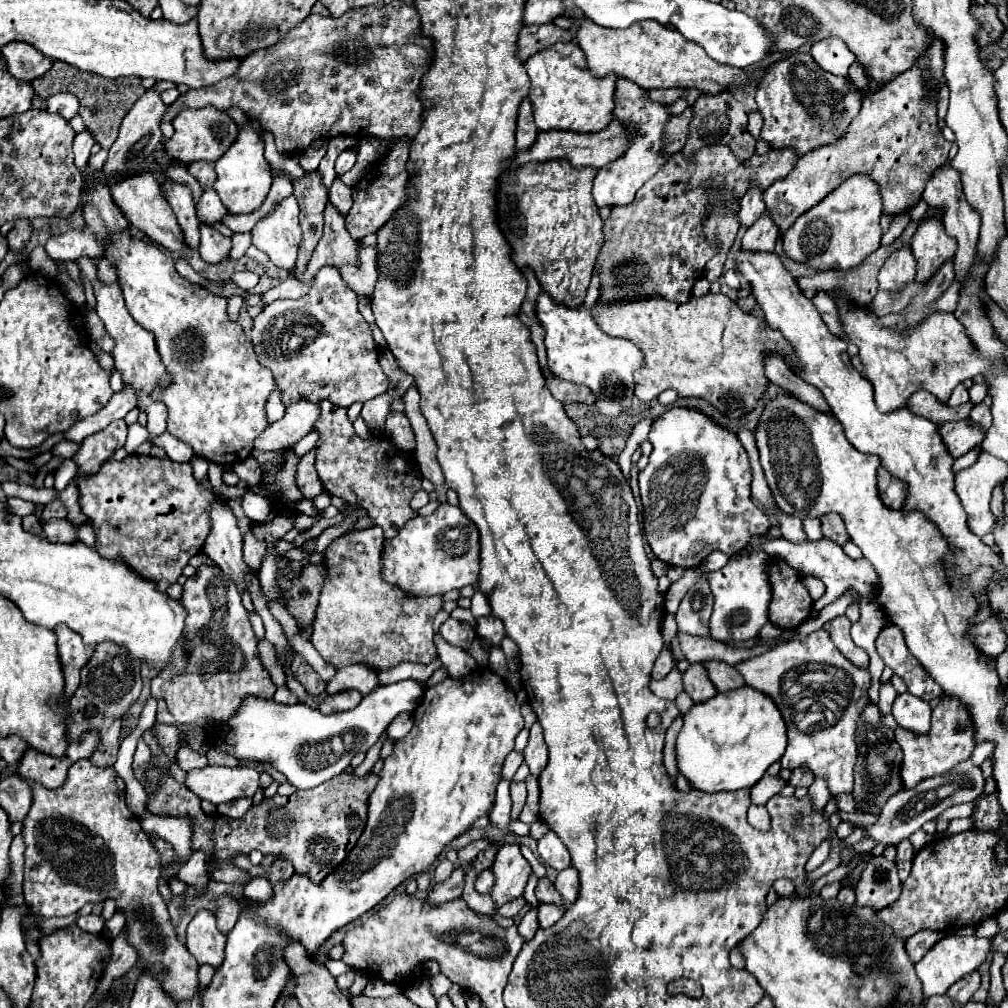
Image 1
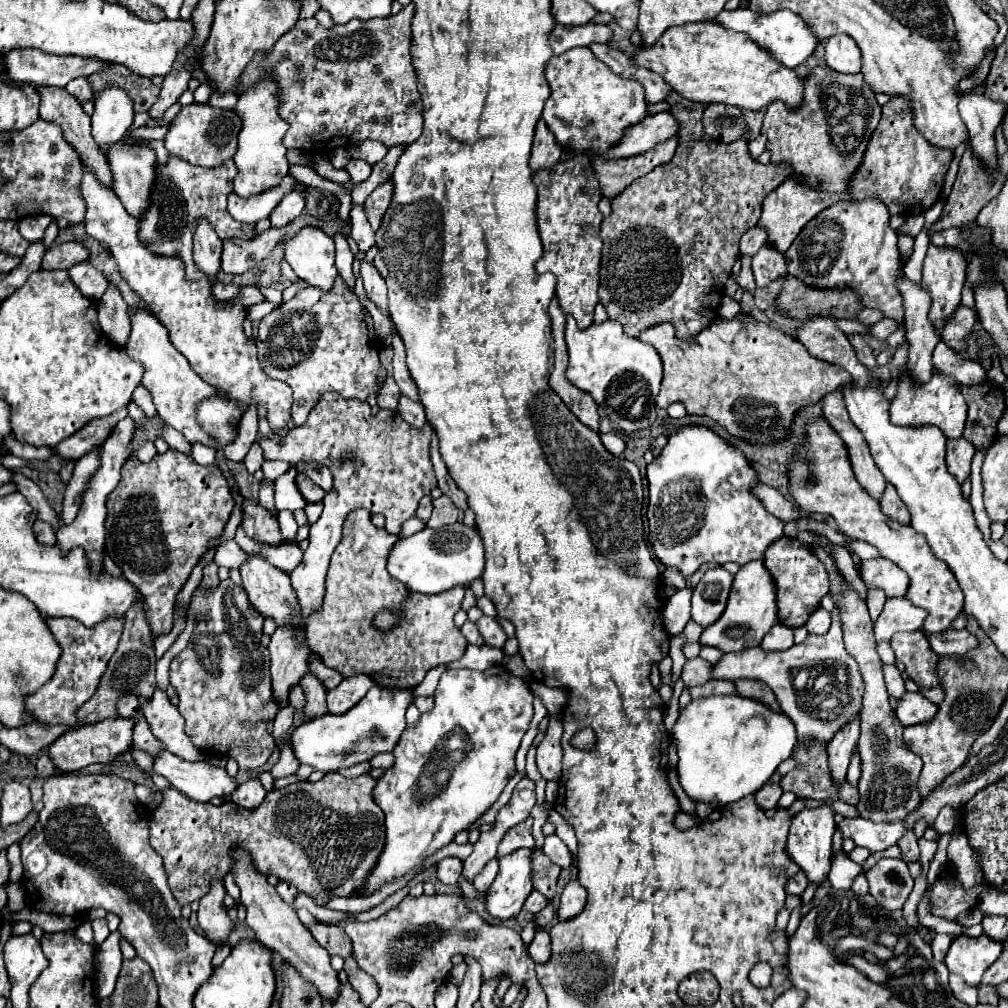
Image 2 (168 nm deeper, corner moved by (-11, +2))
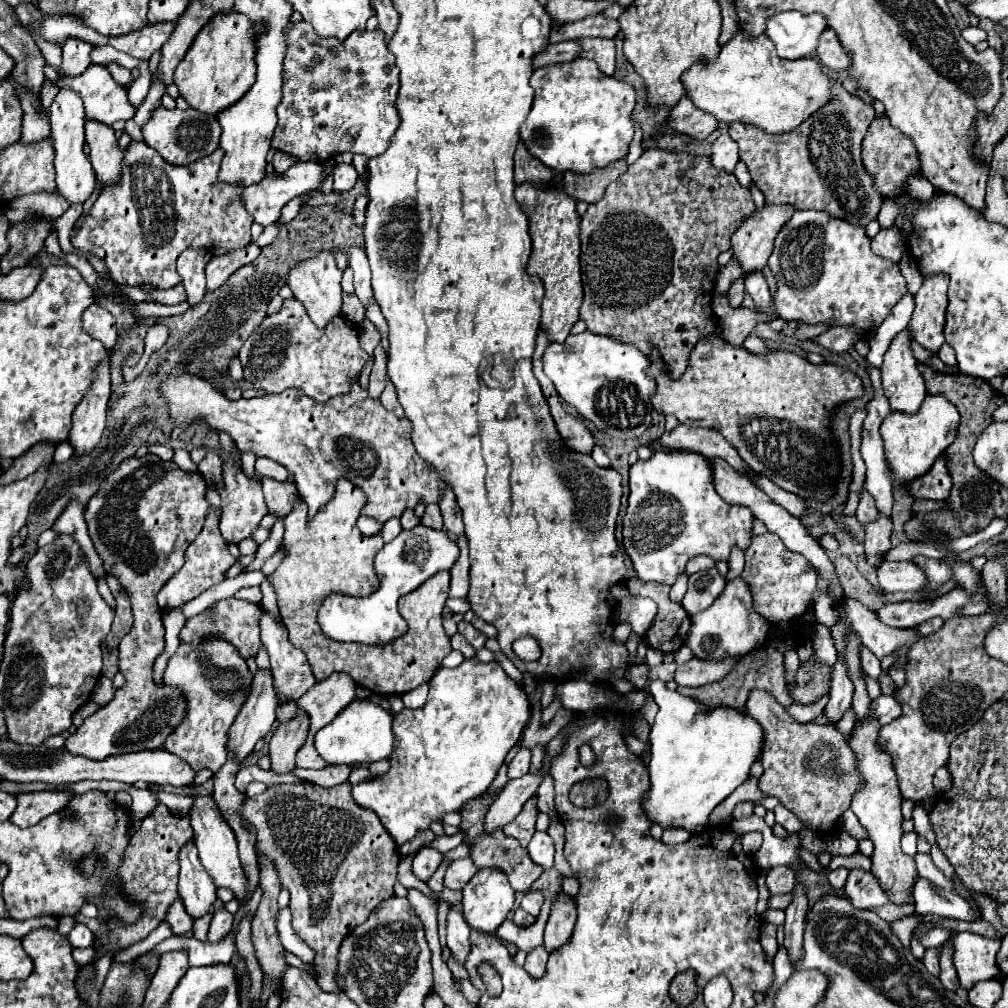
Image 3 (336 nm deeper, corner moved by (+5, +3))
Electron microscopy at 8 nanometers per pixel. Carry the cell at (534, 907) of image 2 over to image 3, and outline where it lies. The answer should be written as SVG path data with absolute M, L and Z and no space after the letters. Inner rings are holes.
M530 891L530 893L524 895L520 907L522 907L524 911L528 911L530 915L538 917L538 913L540 913L540 909L542 909L542 903L544 903L544 895L542 895L540 891Z

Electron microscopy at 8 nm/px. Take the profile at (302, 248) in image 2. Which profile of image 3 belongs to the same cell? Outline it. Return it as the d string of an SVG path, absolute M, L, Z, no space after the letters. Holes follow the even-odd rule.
M320 253L320 255L300 263L298 267L294 267L290 271L288 285L294 293L294 297L306 307L306 313L310 315L310 319L314 321L314 325L318 329L326 329L342 313L342 287L340 287L340 281L342 281L342 271L338 269L332 253Z

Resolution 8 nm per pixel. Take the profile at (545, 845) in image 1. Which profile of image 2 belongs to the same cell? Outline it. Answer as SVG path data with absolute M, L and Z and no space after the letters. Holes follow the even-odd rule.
M556 834L546 836L544 854L546 854L554 864L558 864L560 868L570 868L570 866L572 866L572 854L570 854L568 846L566 846Z

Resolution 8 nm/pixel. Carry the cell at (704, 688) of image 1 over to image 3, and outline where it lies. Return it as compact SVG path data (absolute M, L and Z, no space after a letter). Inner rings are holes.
M662 663L658 665L656 669L650 669L648 671L648 681L654 681L654 679L660 679L660 681L670 681L674 677L674 671L676 671L676 663Z

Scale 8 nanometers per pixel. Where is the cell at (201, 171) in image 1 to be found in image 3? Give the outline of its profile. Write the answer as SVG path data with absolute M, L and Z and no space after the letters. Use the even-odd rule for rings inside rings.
M130 141L128 149L124 151L122 177L118 179L118 183L102 189L102 193L82 219L82 225L78 229L72 229L72 245L78 251L86 251L102 259L114 283L134 287L152 285L154 289L170 289L180 283L180 275L176 273L176 259L180 255L180 249L192 247L212 250L223 247L234 250L250 245L250 225L254 221L252 215L246 213L244 205L240 205L240 193L244 191L244 187L220 183L218 171L222 157L224 151L216 149L214 153L202 157L200 161L194 161L192 165L176 167L166 163L152 147L144 145L142 141Z

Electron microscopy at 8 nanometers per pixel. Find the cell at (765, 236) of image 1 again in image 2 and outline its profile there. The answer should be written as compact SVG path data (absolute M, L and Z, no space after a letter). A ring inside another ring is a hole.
M766 242L752 256L752 272L756 286L766 286L768 282L786 274L786 258L770 242Z

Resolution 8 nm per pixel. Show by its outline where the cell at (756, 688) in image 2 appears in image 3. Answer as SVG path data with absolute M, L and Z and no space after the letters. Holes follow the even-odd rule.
M760 689L748 697L748 715L764 729L764 749L760 755L764 773L758 789L776 797L804 825L818 833L836 831L842 813L850 807L856 789L860 789L860 773L856 773L856 755L848 749L848 739L832 725L798 723L786 713L778 701Z

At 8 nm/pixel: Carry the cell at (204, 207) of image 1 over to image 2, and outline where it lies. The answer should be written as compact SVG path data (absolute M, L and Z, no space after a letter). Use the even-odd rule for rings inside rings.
M288 174L280 186L276 186L264 194L258 194L258 196L246 198L246 200L236 194L228 194L228 212L238 222L254 224L262 218L268 218L270 210L282 200L282 196L294 188L296 188L296 180Z

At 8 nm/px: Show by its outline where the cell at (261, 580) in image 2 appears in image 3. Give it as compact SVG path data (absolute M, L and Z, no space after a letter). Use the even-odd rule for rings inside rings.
M264 611L262 621L260 621L260 629L262 629L262 643L270 655L270 663L272 663L272 677L274 677L274 691L278 695L278 703L282 705L282 701L296 701L300 699L300 695L304 695L312 685L314 685L314 675L312 669L306 661L306 655L296 649L290 641L288 641L288 631L284 625L280 625L270 613Z

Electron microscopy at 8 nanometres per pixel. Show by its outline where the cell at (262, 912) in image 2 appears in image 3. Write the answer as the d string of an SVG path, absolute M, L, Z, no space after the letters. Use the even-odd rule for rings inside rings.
M212 777L204 785L192 785L190 795L194 799L194 803L190 807L190 825L194 829L194 843L198 847L200 861L218 887L228 887L234 891L236 899L242 899L246 895L248 881L246 881L246 875L244 875L240 859L238 859L238 847L236 847L234 831L224 821L224 817L220 815L220 809L214 803Z

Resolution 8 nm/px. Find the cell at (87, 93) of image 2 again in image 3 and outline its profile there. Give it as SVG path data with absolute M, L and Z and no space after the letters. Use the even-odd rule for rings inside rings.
M68 37L68 41L62 45L62 69L64 75L68 77L76 77L80 73L84 73L90 65L90 51L94 47L88 45L86 41L76 41L76 37Z

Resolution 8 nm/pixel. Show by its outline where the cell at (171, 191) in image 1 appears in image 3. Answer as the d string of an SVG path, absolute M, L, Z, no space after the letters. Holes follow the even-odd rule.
M188 249L178 259L178 273L182 277L182 285L186 289L186 303L196 307L206 295L206 277L204 267L212 259L210 251L206 249Z

